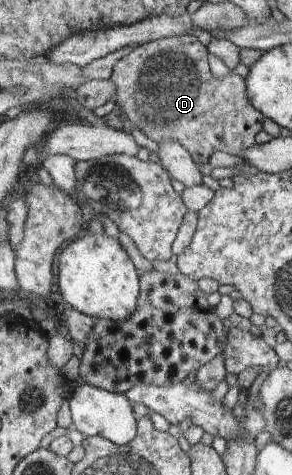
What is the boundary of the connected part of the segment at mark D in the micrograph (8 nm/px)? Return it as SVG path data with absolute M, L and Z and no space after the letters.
M194 34L160 39L141 46L135 46L134 51L122 57L113 68L113 76L111 79L116 85L117 92L115 93L114 102L119 105L118 112L122 115L126 114L132 124L138 126L148 138L155 140L157 143L160 141L168 141L168 137L180 141L186 149L190 150L196 162L208 163L210 155L216 153L216 151L235 155L236 153L240 153L240 149L250 149L252 145L256 143L256 135L262 131L262 125L264 125L264 121L266 121L267 117L263 113L260 113L260 110L257 110L251 101L248 101L246 78L242 78L240 75L236 75L236 73L230 73L228 77L216 77L215 73L211 72L209 57L207 45L204 45Z

